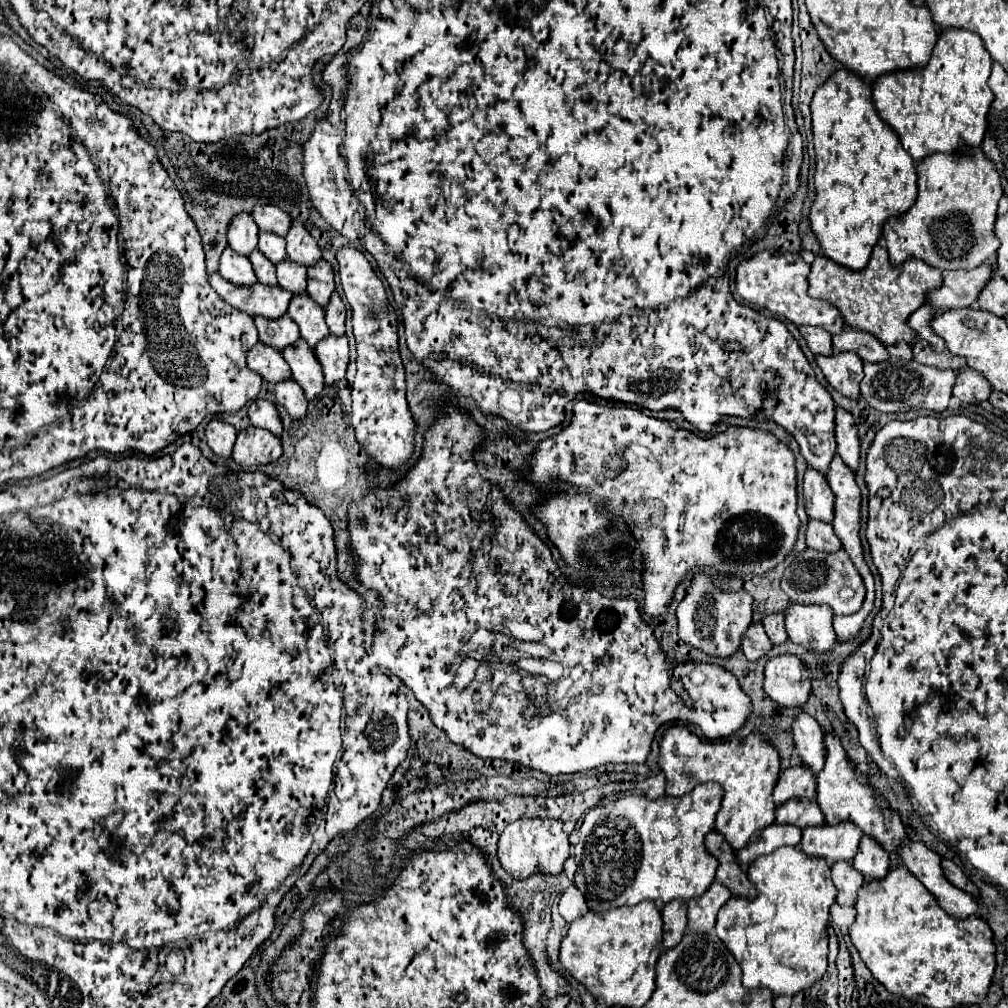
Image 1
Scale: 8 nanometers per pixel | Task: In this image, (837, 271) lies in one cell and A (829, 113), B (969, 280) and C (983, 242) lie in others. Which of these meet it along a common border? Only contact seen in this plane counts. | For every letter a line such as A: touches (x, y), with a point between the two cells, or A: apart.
A: touches (848, 267)
B: touches (935, 288)
C: touches (909, 258)

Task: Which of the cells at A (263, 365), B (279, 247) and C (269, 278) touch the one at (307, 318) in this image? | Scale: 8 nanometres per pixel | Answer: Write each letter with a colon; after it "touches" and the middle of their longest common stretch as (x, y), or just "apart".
A: apart
B: apart
C: apart

